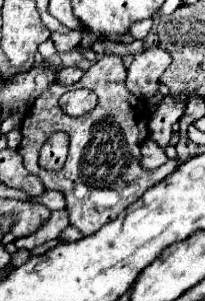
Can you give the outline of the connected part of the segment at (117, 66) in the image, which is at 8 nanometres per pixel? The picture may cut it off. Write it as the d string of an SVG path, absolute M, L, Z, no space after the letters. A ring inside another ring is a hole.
M107 55L100 58L76 84L60 86L52 84L44 90L32 108L28 110L22 122L22 142L18 146L20 156L24 158L24 166L32 168L34 174L40 176L46 190L58 190L66 198L66 210L70 214L70 224L82 232L82 236L94 234L104 224L118 218L122 210L126 210L132 202L136 202L150 186L164 180L178 164L176 160L168 160L158 170L148 172L140 168L140 144L148 136L148 110L142 100L136 100L126 84L127 70L122 58ZM74 88L86 88L96 92L98 104L92 112L72 118L62 112L58 106L58 98ZM52 132L66 132L70 136L70 152L62 170L48 172L38 168L38 150L48 140Z

